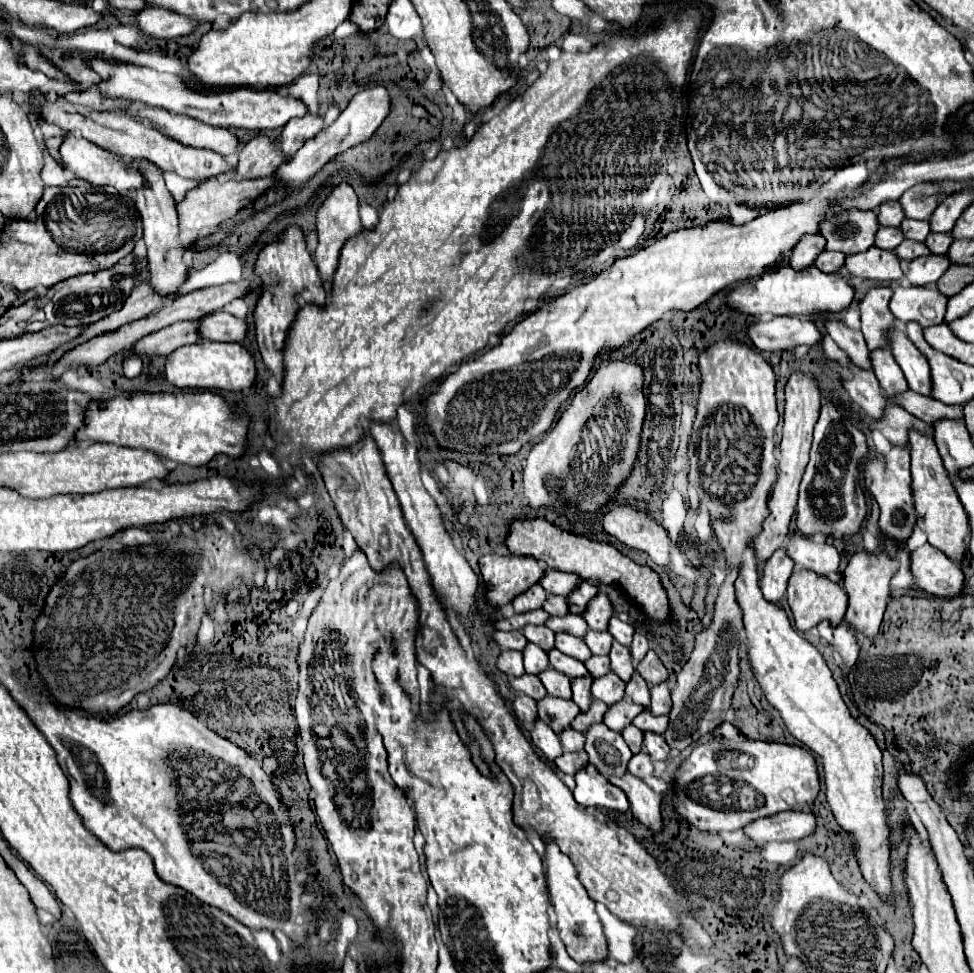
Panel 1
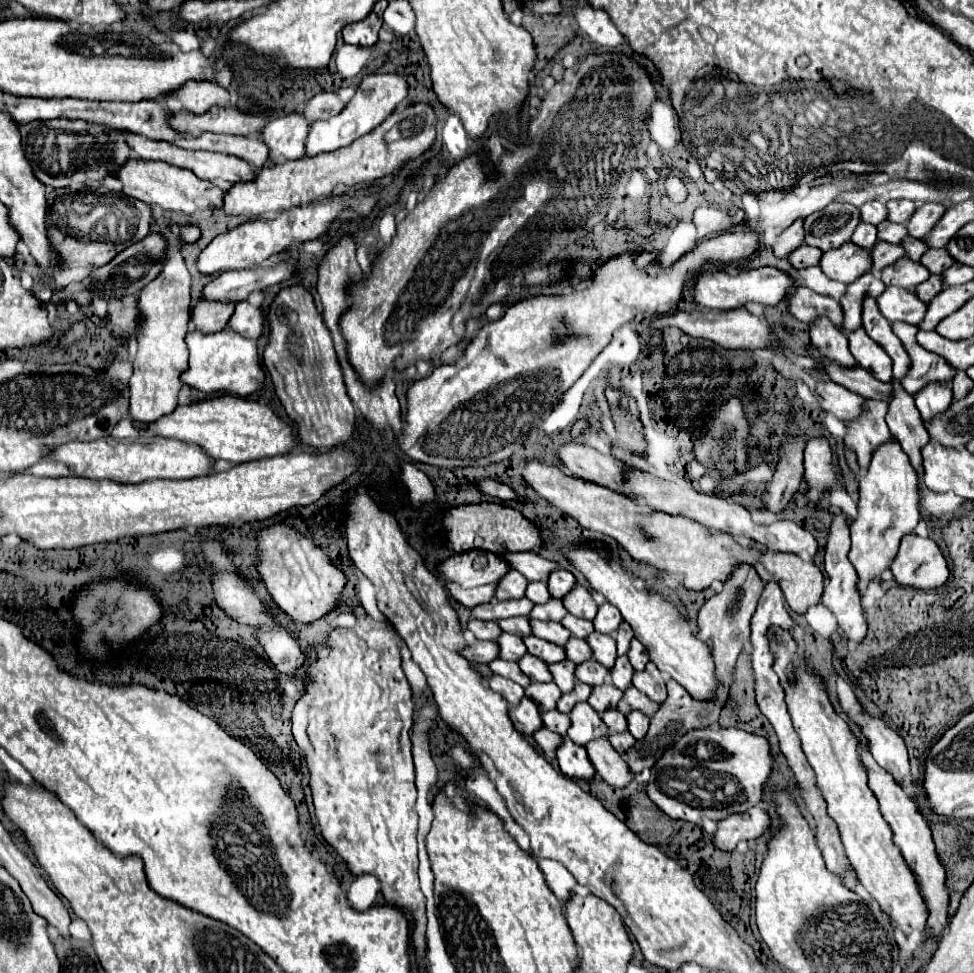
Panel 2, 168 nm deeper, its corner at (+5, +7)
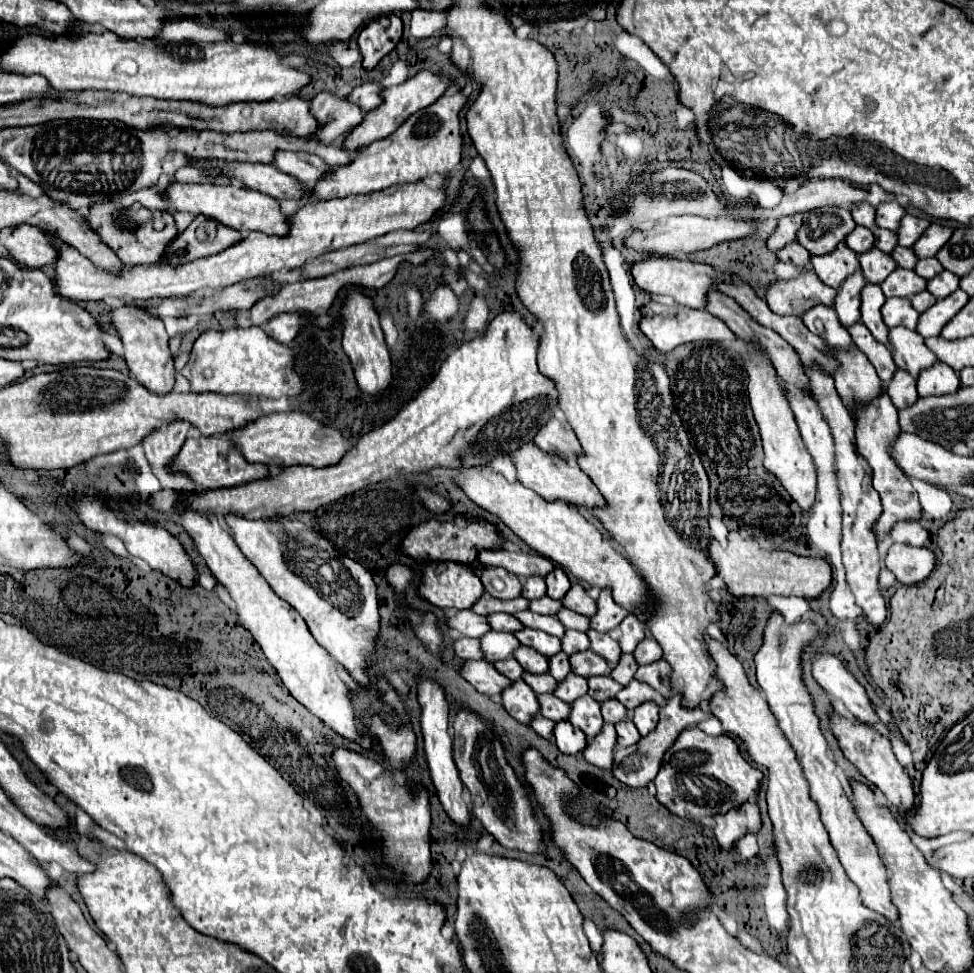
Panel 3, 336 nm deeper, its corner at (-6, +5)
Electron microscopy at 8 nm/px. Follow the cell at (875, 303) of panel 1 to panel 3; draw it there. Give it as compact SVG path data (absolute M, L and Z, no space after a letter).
M856 271L842 283L842 287L836 293L834 309L838 313L840 323L846 327L860 321L860 291L864 285L866 279L862 277L860 271Z

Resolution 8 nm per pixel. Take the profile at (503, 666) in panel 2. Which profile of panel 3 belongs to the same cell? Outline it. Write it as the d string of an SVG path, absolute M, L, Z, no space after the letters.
M508 657L508 659L502 659L502 661L496 661L494 667L496 667L502 675L506 675L510 681L518 681L518 679L522 679L522 673L524 673L524 669L520 667L520 663L516 663L514 657Z

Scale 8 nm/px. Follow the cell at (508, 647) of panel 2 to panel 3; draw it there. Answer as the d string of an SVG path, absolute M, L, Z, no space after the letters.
M488 631L488 635L480 637L480 649L484 651L486 661L494 663L498 659L506 659L512 655L512 651L520 645L520 641L512 633L498 633Z

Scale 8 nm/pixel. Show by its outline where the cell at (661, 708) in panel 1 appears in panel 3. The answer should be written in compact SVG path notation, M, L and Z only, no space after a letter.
M664 659L650 663L650 665L640 665L636 671L636 679L648 683L650 687L654 687L656 691L660 691L664 697L670 697L670 679L668 679L668 671L670 665L664 663Z

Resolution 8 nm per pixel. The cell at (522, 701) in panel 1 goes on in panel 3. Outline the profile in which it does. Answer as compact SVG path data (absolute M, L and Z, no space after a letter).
M474 659L474 661L464 661L460 675L480 693L486 695L500 695L502 689L506 689L510 685L510 681L500 675L492 663L484 661L484 659Z

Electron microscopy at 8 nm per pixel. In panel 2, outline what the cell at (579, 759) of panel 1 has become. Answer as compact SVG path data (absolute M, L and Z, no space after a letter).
M539 729L535 735L533 735L533 739L537 741L537 745L543 749L543 753L547 755L547 753L555 753L557 751L557 745L561 743L561 741L565 741L561 735L557 735L557 733L553 733L553 731L549 731L549 729Z

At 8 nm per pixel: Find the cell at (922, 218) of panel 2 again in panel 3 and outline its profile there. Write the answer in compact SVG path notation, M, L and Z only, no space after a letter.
M904 215L900 221L900 227L896 231L898 235L898 245L902 247L912 247L916 243L916 239L920 237L920 233L930 225L930 221L914 217L914 215Z

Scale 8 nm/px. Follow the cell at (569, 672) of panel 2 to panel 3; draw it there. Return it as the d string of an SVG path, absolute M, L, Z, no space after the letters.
M560 651L560 653L556 653L556 655L550 655L550 657L548 657L548 665L550 665L550 675L552 675L556 681L566 679L566 675L570 673L568 655L564 655L564 651Z

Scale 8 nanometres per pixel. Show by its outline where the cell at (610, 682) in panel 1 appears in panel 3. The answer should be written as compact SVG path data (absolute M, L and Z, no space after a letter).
M590 649L582 651L582 653L576 653L576 655L570 655L568 659L572 663L572 673L576 673L576 675L582 675L582 677L610 675L608 663Z

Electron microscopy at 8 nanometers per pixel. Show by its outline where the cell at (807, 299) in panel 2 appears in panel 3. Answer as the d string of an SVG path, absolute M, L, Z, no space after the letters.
M804 267L796 279L778 279L766 289L766 303L778 315L800 317L814 305L832 305L834 297L836 289L824 287L810 267Z

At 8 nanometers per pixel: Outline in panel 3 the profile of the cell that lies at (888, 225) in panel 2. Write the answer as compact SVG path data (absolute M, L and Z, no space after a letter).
M872 229L872 233L874 233L874 247L878 247L880 251L884 251L884 253L888 253L888 251L892 251L898 243L896 243L896 235L892 233L892 231L888 231L888 229Z

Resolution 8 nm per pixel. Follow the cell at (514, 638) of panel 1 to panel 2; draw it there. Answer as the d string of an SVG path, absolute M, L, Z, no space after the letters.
M471 619L467 627L469 627L469 631L473 631L473 635L475 635L477 639L497 641L497 637L503 633L501 627L497 625L497 621L479 621L479 619Z

